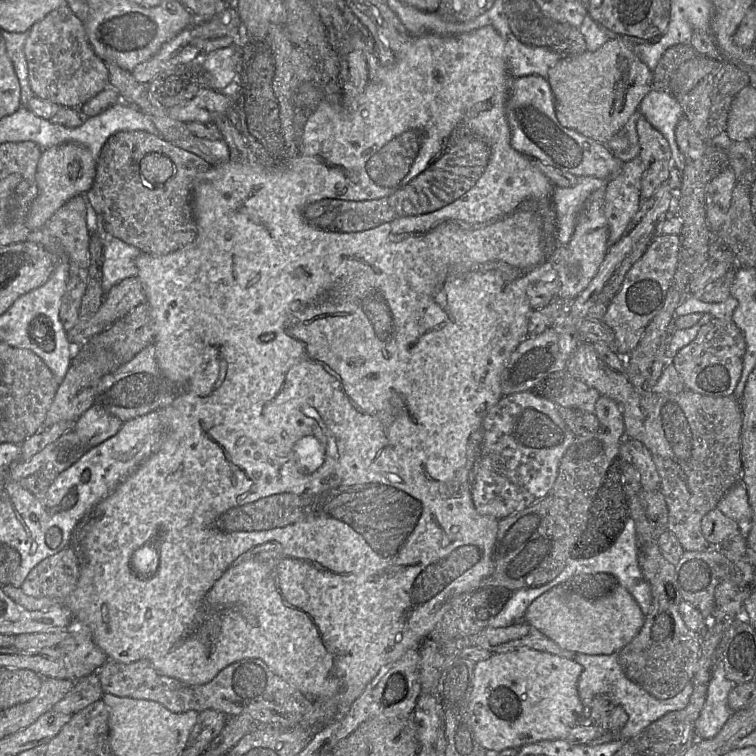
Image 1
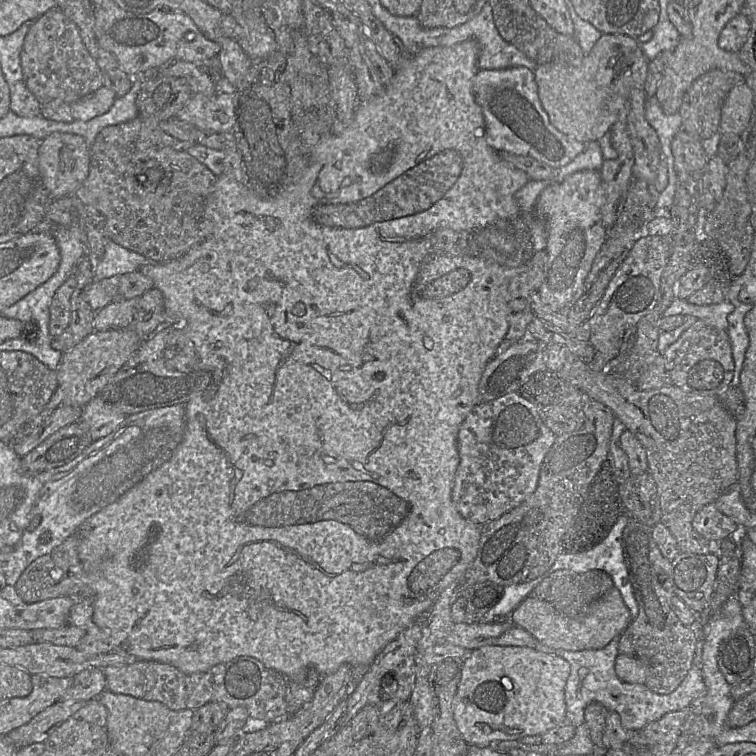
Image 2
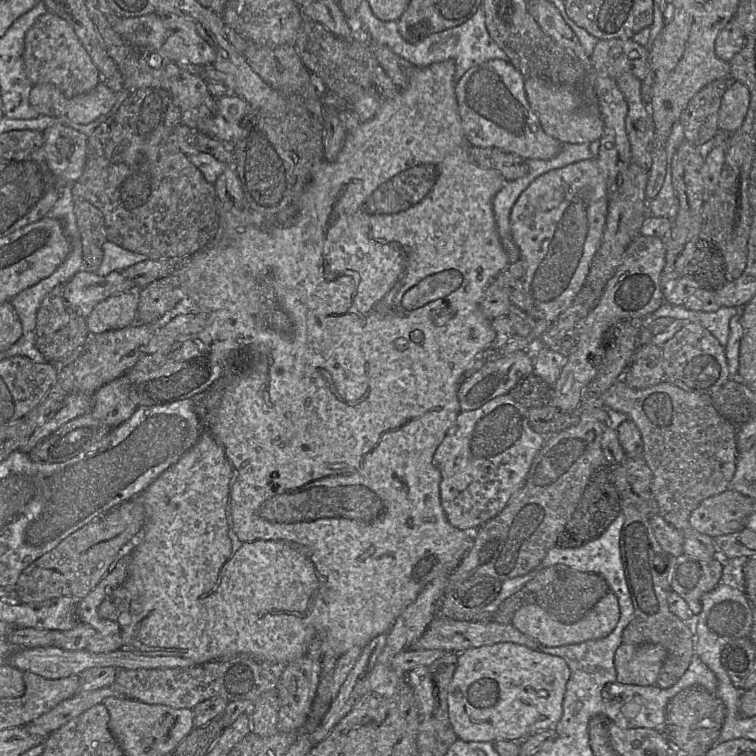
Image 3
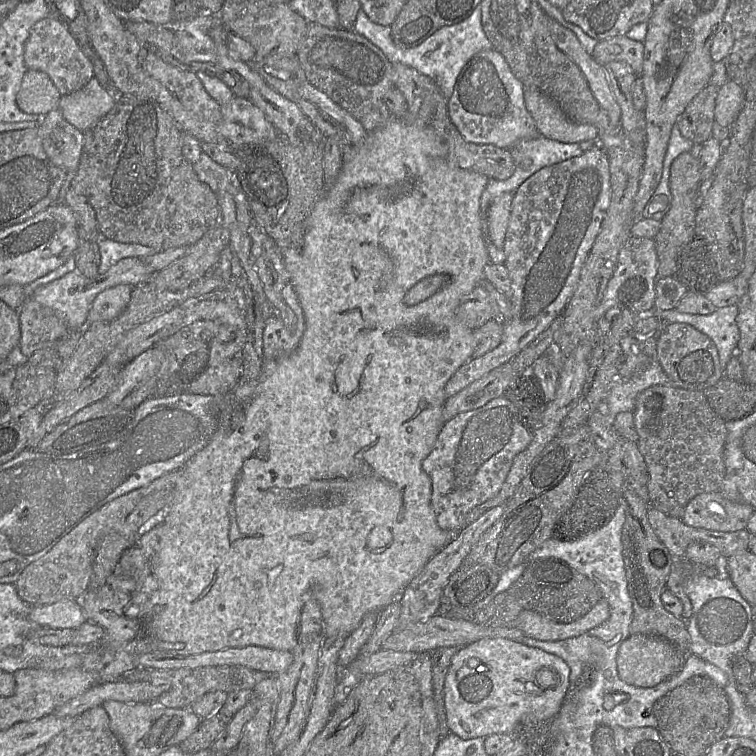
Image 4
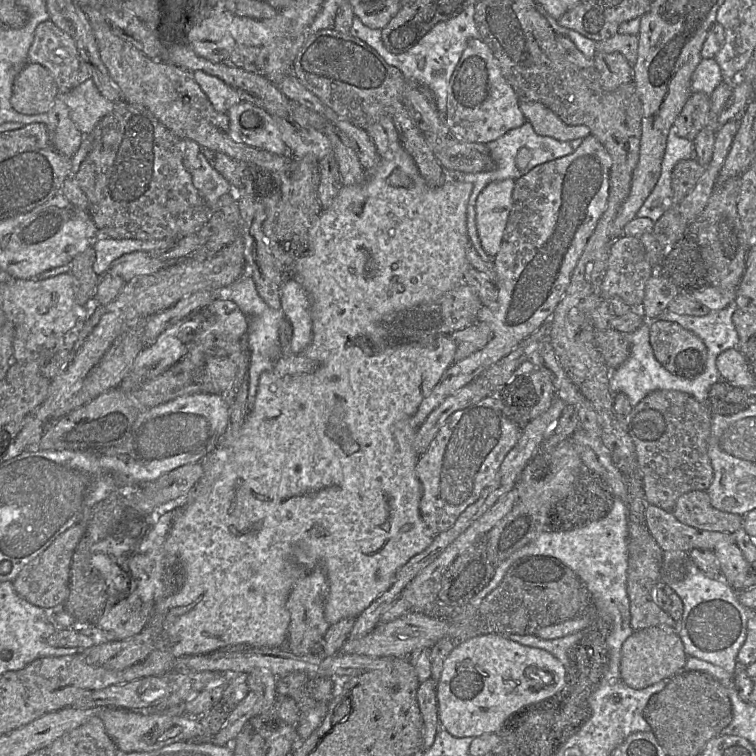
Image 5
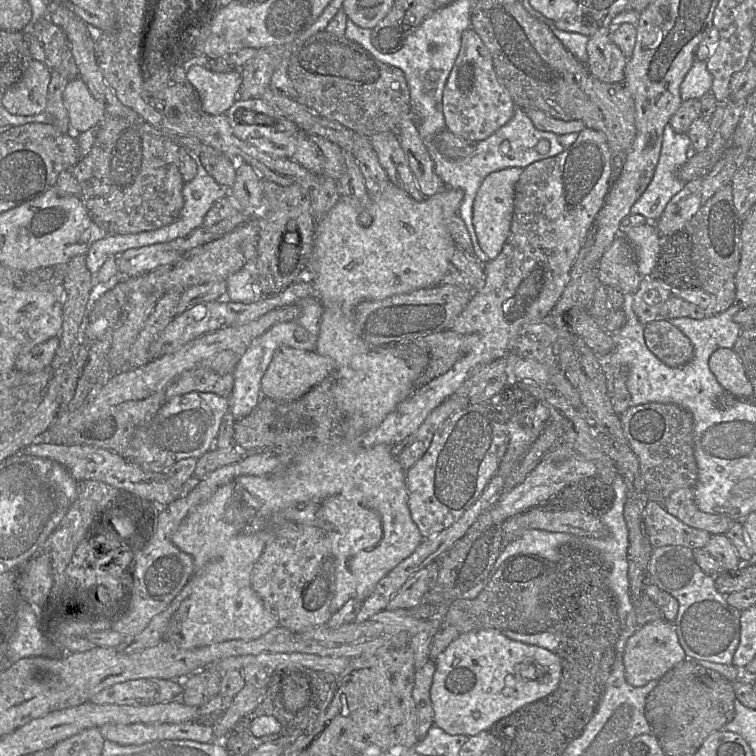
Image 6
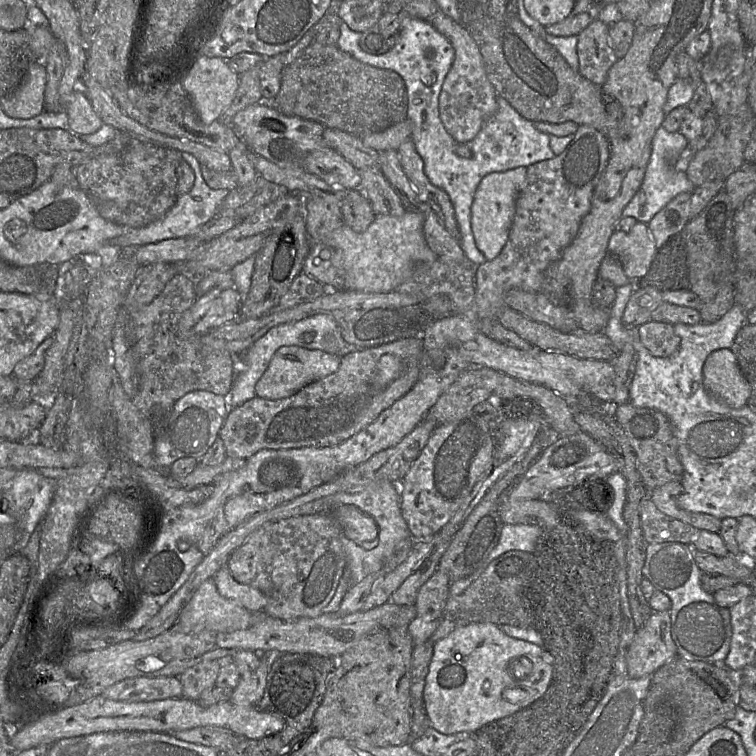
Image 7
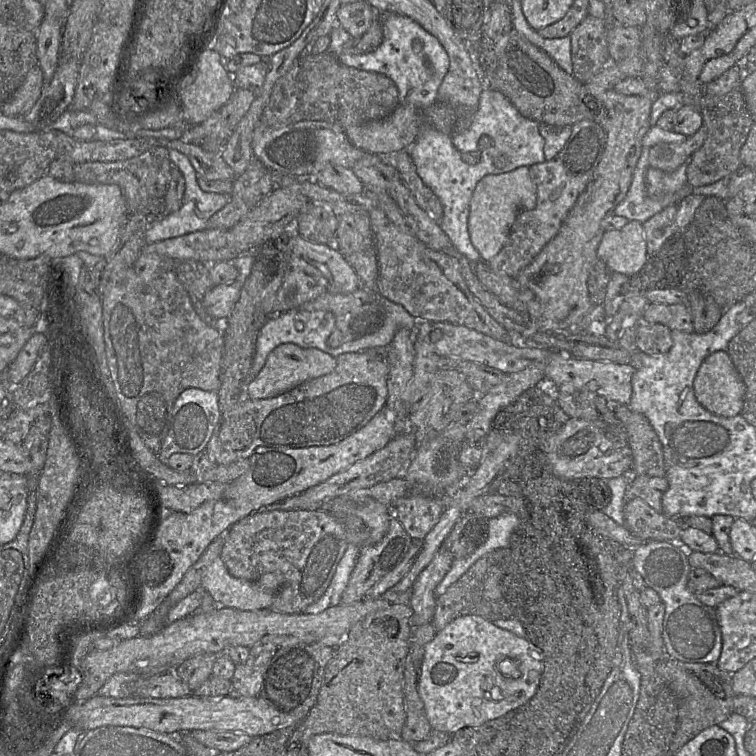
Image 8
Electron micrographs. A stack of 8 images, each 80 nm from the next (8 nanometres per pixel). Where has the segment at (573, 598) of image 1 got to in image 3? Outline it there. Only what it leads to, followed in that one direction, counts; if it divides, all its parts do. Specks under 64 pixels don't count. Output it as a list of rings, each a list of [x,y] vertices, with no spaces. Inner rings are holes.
[[[610,592],[597,602],[584,618],[573,624],[561,623],[553,619],[544,609],[533,604],[522,606],[513,616],[511,624],[523,634],[544,646],[558,647],[602,639],[614,630],[619,617],[618,598],[614,593]]]

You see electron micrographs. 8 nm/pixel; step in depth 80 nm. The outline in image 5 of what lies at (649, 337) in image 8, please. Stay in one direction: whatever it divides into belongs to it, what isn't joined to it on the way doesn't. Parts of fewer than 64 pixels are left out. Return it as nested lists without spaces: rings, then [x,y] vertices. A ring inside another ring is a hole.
[[[656,320],[650,325],[650,344],[657,360],[672,374],[695,378],[706,367],[703,340],[675,322]]]

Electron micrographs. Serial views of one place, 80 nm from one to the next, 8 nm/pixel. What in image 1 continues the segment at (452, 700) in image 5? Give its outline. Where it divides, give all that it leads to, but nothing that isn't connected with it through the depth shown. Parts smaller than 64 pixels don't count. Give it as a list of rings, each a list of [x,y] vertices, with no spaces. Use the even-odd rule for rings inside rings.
[[[519,648],[504,653],[493,653],[490,658],[475,664],[469,700],[471,725],[479,744],[488,751],[500,753],[507,748],[518,748],[543,740],[566,740],[578,720],[584,717],[577,684],[582,666],[572,659],[530,648]]]

